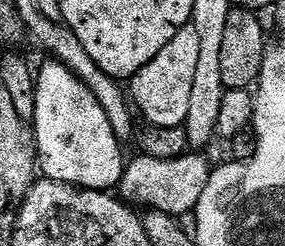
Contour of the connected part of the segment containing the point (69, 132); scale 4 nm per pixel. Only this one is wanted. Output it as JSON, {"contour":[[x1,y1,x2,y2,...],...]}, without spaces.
{"contour":[[48,60,35,79,37,108,31,125,36,136,39,173,49,182,64,182,82,190,115,191,124,175,126,157,106,108,98,104,84,81,60,62]]}

